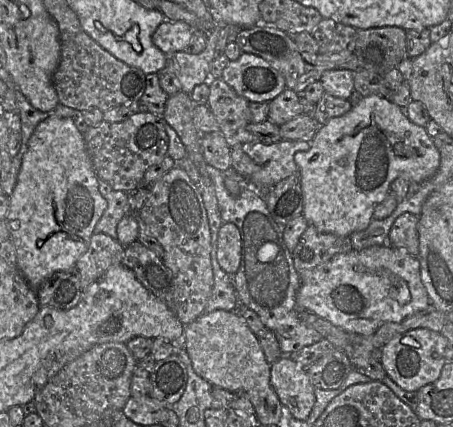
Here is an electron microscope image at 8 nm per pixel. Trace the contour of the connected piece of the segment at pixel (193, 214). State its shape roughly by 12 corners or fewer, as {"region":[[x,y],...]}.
{"region":[[184,170],[138,212],[172,273],[167,306],[187,326],[214,285],[202,196]]}

